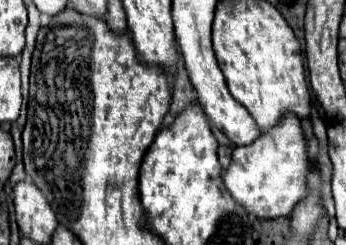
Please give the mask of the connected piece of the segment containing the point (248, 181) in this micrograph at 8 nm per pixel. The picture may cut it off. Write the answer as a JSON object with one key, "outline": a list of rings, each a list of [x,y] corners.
{"outline":[[[286,114],[276,128],[264,132],[252,144],[234,148],[230,166],[222,170],[222,182],[230,196],[244,206],[248,214],[256,218],[290,216],[298,200],[304,198],[310,162],[304,150],[304,134],[300,130],[300,120],[294,114]]]}

